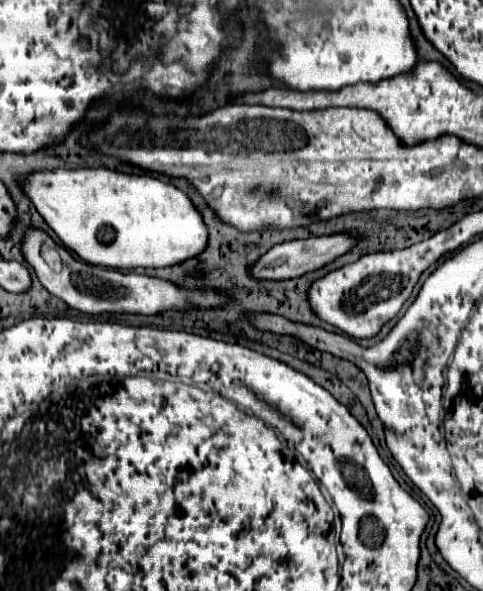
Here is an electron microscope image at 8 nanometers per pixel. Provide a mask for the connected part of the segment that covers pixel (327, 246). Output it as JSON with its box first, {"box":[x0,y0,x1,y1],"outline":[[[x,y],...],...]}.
{"box":[249,234,353,280],"outline":[[[337,234],[337,236],[321,236],[321,238],[309,238],[309,240],[293,240],[273,246],[267,254],[263,254],[251,268],[249,274],[255,280],[285,280],[285,278],[297,278],[311,270],[317,270],[329,262],[333,262],[337,256],[347,252],[353,246],[353,240],[349,236]]]}

